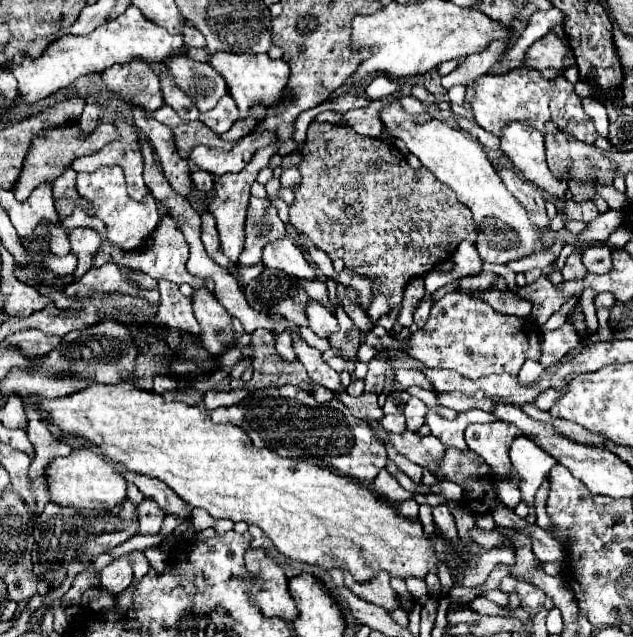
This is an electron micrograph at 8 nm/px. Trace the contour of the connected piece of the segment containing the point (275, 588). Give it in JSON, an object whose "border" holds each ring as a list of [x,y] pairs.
{"border":[[[250,549],[246,553],[246,567],[258,567],[256,577],[264,577],[262,591],[256,597],[262,613],[266,617],[280,617],[284,621],[296,621],[298,609],[288,591],[288,577],[284,575],[282,567],[278,567],[264,551]]]}

